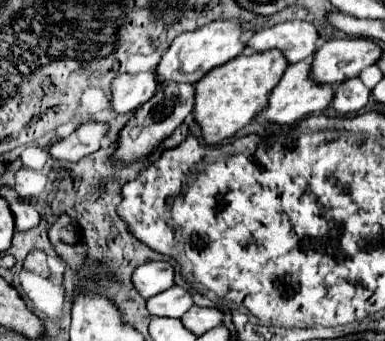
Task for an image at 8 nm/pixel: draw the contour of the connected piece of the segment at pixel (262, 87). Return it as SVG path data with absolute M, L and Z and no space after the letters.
M279 51L249 53L239 55L237 59L209 71L203 79L199 79L195 83L193 119L201 127L203 141L207 145L217 145L253 121L255 113L265 109L265 101L271 89L279 83L285 67L287 61Z

